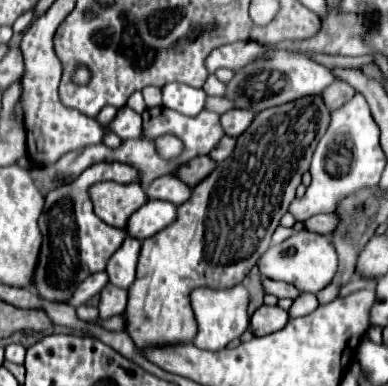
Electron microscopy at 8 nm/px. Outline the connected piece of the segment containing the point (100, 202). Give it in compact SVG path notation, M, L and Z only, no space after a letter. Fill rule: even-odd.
M98 182L90 188L96 216L116 228L126 228L128 218L148 202L146 192L138 182Z

